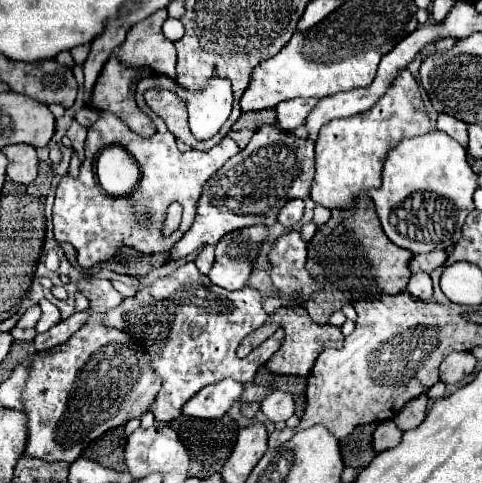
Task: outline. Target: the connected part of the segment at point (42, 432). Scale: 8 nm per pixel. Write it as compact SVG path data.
M102 314L90 316L88 322L66 342L66 346L64 346L58 354L50 356L50 358L44 358L44 360L38 360L38 362L34 362L34 364L30 366L30 380L28 380L26 388L24 388L24 406L26 406L24 412L26 412L26 416L28 416L28 444L26 444L26 454L28 454L28 456L48 458L48 462L56 462L56 460L74 462L74 460L80 456L80 452L82 452L92 440L96 440L100 434L104 434L104 432L110 430L110 428L116 428L116 426L126 424L126 422L128 422L130 418L134 418L134 416L140 418L142 414L146 414L146 412L148 412L148 406L150 406L148 402L152 402L152 400L156 398L156 394L158 394L158 390L160 390L160 378L152 372L152 366L150 366L150 360L148 360L146 352L144 352L138 344L134 344L128 334L124 334L124 332L120 332L120 330L114 330L114 328L106 328L106 326L102 326L100 320L102 320Z

